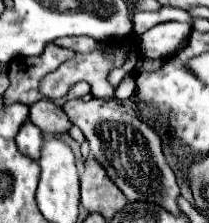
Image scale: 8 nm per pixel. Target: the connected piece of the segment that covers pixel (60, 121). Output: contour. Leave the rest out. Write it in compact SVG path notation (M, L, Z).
M36 101L30 105L30 121L44 133L44 135L62 135L70 129L70 119L62 111L62 107L54 105L52 101Z

